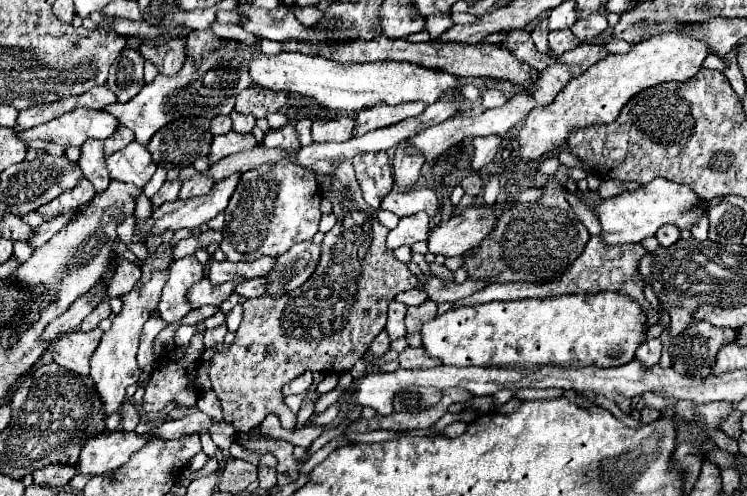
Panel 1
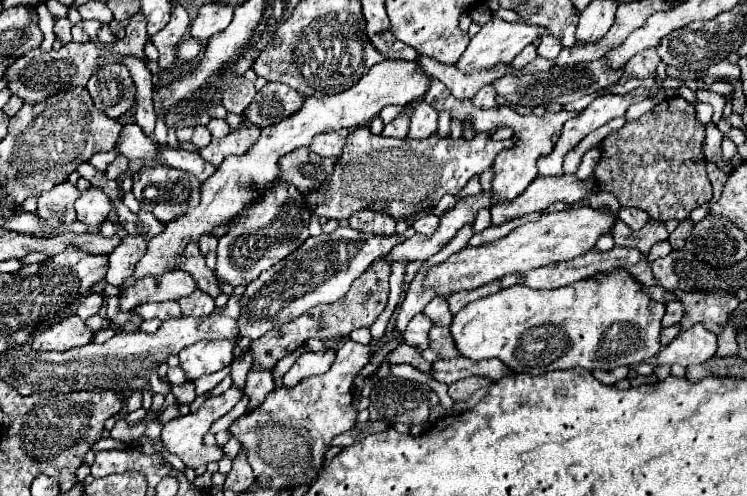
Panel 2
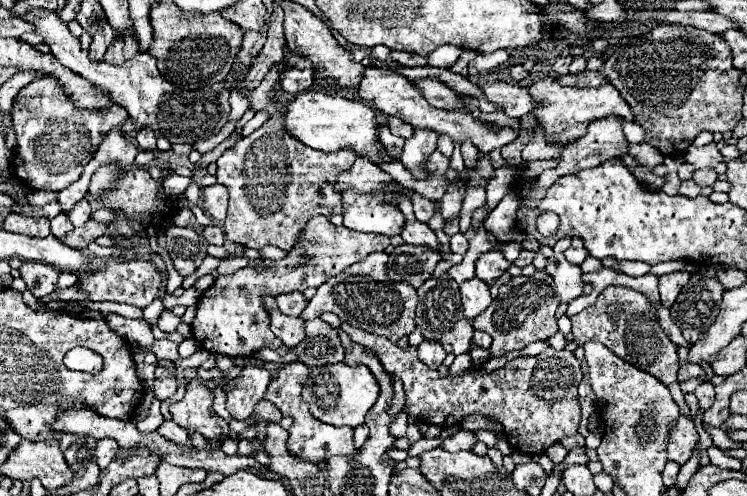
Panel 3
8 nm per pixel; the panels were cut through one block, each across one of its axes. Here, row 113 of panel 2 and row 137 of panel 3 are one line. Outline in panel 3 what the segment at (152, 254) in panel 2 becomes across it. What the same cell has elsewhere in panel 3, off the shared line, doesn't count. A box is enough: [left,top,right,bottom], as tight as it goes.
[286,92,382,162]

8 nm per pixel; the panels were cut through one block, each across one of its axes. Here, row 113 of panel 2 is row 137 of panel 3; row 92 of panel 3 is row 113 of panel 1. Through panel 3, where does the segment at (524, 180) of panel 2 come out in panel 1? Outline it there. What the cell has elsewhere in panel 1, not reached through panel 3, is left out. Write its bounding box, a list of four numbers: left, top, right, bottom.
[354,30,710,162]

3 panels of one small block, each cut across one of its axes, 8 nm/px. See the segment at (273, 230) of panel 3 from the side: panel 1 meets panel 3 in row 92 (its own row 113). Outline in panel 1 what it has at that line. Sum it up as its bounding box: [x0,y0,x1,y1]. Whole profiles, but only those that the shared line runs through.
[234,86,290,118]

